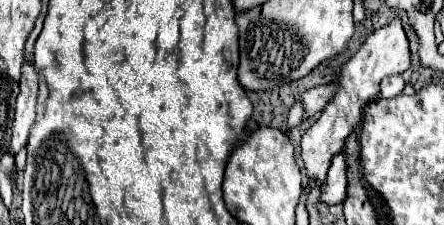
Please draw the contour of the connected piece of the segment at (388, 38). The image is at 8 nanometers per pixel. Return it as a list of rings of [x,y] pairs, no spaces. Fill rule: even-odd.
[[[395,16],[387,26],[369,34],[367,40],[361,44],[361,48],[353,54],[353,58],[341,66],[341,72],[335,80],[337,90],[335,90],[331,102],[323,108],[317,122],[303,134],[301,160],[305,164],[307,176],[315,176],[317,184],[321,184],[325,180],[331,158],[341,152],[345,138],[351,134],[351,130],[355,130],[359,126],[367,102],[377,100],[379,82],[385,76],[403,74],[405,70],[409,70],[409,66],[411,66],[409,40],[407,40],[405,30],[401,26],[401,18]]]

